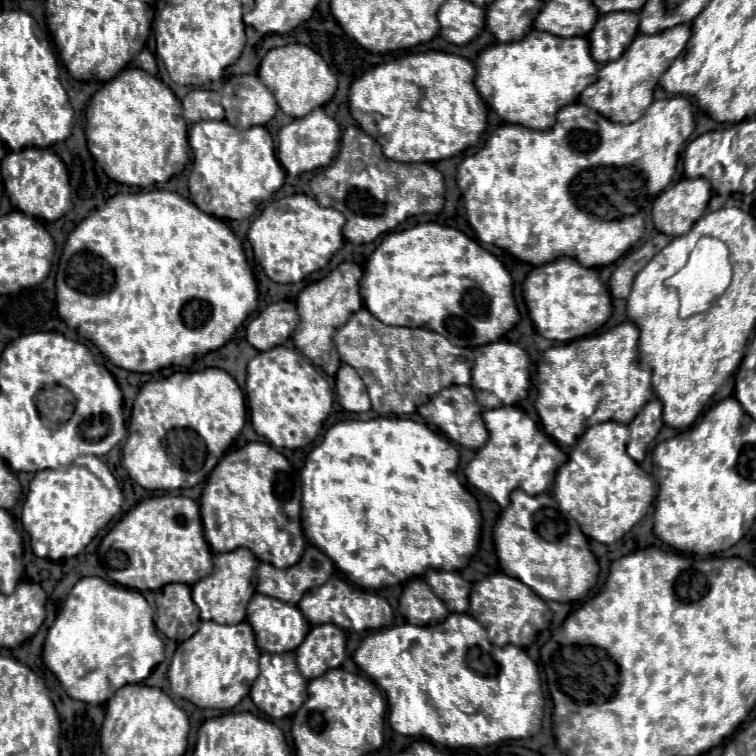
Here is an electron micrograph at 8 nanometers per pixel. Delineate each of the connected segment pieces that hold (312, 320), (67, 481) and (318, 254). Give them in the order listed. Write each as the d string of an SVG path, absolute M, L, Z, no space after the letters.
M341 263L325 279L307 285L297 297L297 311L301 321L293 335L295 348L305 357L309 357L315 365L319 365L327 375L335 375L341 365L335 343L333 343L333 335L337 327L345 325L347 319L363 307L363 301L359 295L361 275L363 275L363 269L357 263Z
M81 455L63 469L43 469L35 473L23 503L21 523L31 537L31 549L37 557L61 561L81 553L91 543L91 539L121 511L121 505L123 505L123 493L109 467L95 455Z
M303 193L275 199L251 223L247 239L253 245L255 259L275 283L297 283L313 271L323 269L329 259L343 247L341 227L345 217L331 207L321 207L313 197Z

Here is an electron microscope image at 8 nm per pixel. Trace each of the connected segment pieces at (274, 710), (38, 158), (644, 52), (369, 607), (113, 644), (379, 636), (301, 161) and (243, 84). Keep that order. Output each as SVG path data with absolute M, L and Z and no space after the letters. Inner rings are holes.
M261 653L259 659L259 677L255 679L251 687L251 699L253 703L271 719L281 719L293 715L307 697L307 679L299 673L295 663L295 653Z
M23 149L9 152L1 161L1 175L5 183L5 193L9 195L11 203L37 219L55 221L63 217L71 209L71 187L69 187L69 173L61 157L49 149Z
M677 25L657 35L639 33L635 41L629 45L629 49L623 53L623 57L619 57L617 61L609 61L607 65L601 65L597 73L599 79L581 93L579 101L589 109L595 109L609 121L615 123L637 121L651 105L653 89L659 77L671 67L671 61L675 61L675 57L685 49L689 37L691 37L691 25Z
M339 577L329 579L323 587L315 589L315 591L307 591L303 595L303 599L299 601L299 609L309 619L311 625L333 623L333 625L339 625L345 631L379 629L379 627L387 627L387 625L393 623L393 609L383 597L379 597L375 593L369 593L365 589L349 587L349 583L345 579L339 579ZM347 611L351 615L347 615Z
M83 577L75 583L43 645L43 661L49 671L59 679L67 695L89 705L105 705L119 687L129 683L143 683L163 659L165 645L157 635L157 629L153 625L153 609L149 607L145 597L135 589L109 583L101 577Z
M451 613L443 623L439 623L433 629L425 627L417 627L417 625L401 625L401 627L387 627L381 631L375 631L371 635L367 635L361 645L357 647L353 659L357 663L357 667L364 671L383 691L385 691L387 705L389 705L389 725L393 727L393 731L401 733L401 735L409 735L409 737L425 737L433 743L439 743L445 749L479 749L479 747L487 747L499 741L507 741L507 739L525 739L538 733L541 727L544 711L544 694L539 689L539 672L538 666L527 657L527 653L521 647L515 645L505 645L505 647L495 647L491 645L487 639L485 629L467 613Z
M317 108L315 111L311 111L307 117L293 119L289 125L285 125L279 131L277 159L285 167L288 175L299 175L299 173L305 173L305 171L327 167L337 155L339 139L341 139L341 129L335 123L335 119L329 117L324 108Z
M237 75L223 85L221 105L235 129L265 125L277 111L277 101L257 75Z

